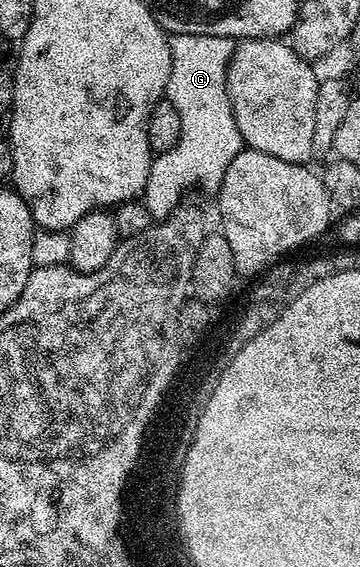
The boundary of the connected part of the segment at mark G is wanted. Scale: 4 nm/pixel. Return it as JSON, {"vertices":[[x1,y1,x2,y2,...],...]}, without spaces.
{"vertices":[[182,34,171,37,172,65,166,99,178,110,182,134,178,142,170,150,159,153,150,166,142,203,148,207,153,221,161,222,173,215,181,207,184,191,196,183,204,188,219,189,226,166,242,151,227,90,227,70,233,49,234,40,230,36]]}

